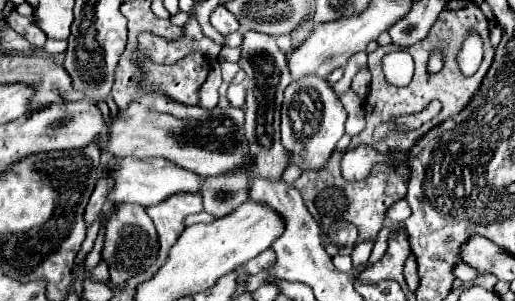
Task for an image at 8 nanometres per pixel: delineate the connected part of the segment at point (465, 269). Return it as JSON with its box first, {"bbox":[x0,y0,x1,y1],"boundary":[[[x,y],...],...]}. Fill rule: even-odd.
{"bbox":[453,261,477,282],"boundary":[[[464,261],[459,262],[453,269],[456,278],[463,282],[473,282],[477,277],[477,271]]]}

